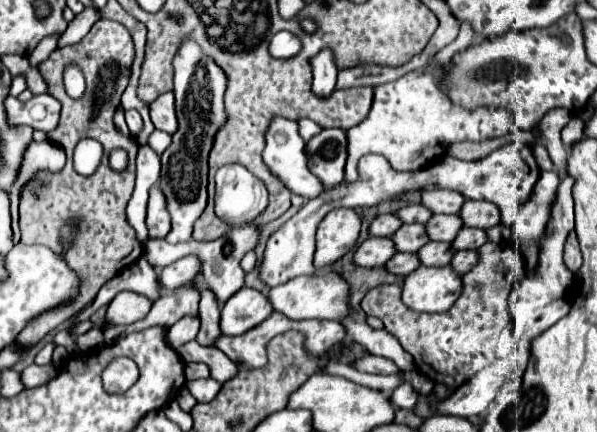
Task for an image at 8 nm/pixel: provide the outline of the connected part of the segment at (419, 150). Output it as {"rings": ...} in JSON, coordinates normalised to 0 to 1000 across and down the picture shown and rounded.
{"rings":[[[754,148],[727,157],[710,153],[663,190],[650,190],[626,208],[626,241],[620,264],[586,301],[580,301],[583,319],[583,366],[580,366],[580,417],[593,421],[600,412],[596,380],[610,356],[637,356],[643,361],[660,394],[697,394],[707,384],[724,384],[724,375],[737,370],[750,338],[760,329],[804,329],[814,319],[848,315],[854,306],[858,264],[851,255],[771,255],[757,245],[750,222],[737,213],[734,181],[744,181],[744,167]]]}

